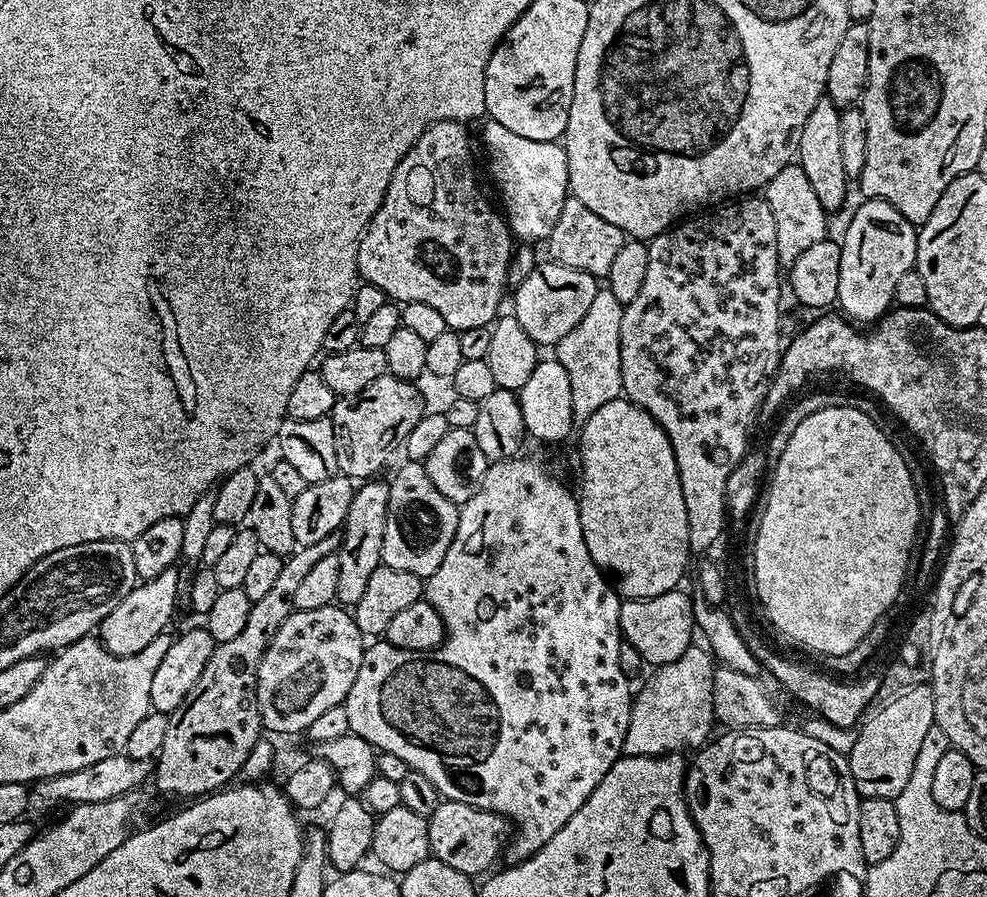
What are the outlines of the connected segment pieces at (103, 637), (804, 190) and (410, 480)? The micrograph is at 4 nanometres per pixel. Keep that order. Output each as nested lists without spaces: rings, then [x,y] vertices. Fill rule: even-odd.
[[[170,567],[157,577],[137,583],[135,588],[106,614],[106,618],[99,626],[98,639],[110,654],[115,656],[129,656],[138,654],[154,638],[165,635],[168,623],[176,610],[176,598],[180,592],[180,576],[175,567]]]
[[[793,162],[783,167],[765,185],[762,198],[770,206],[771,213],[774,214],[775,234],[781,263],[791,264],[804,250],[827,237],[828,214],[818,202],[818,196],[814,194],[813,186],[810,185],[799,163]]]
[[[404,462],[404,465],[393,474],[388,484],[390,502],[386,514],[386,530],[384,531],[384,545],[380,559],[386,566],[394,566],[394,570],[410,570],[410,574],[418,574],[427,578],[442,566],[442,558],[446,558],[446,550],[456,533],[458,518],[460,517],[457,505],[451,504],[430,482],[423,463]]]

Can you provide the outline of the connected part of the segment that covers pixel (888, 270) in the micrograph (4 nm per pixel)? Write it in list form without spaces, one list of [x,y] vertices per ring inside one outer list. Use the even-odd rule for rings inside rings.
[[[865,199],[864,204],[856,208],[856,213],[848,220],[848,229],[844,232],[844,240],[839,241],[841,248],[841,270],[838,275],[837,301],[839,311],[849,321],[860,326],[871,326],[889,311],[894,304],[894,286],[902,279],[902,274],[913,271],[916,262],[917,225],[900,213],[890,202],[885,200]]]

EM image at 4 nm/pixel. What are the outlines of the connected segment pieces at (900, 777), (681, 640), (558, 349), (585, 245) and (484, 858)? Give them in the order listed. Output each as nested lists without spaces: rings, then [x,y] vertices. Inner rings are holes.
[[[923,684],[895,696],[885,708],[875,709],[859,725],[857,741],[846,755],[856,790],[863,799],[895,800],[898,794],[902,794],[906,781],[914,771],[918,750],[926,739],[926,730],[930,730],[935,723],[934,694],[928,684]]]
[[[673,590],[666,594],[658,594],[649,600],[625,599],[620,605],[620,635],[623,643],[628,644],[651,666],[659,666],[674,662],[674,658],[682,658],[688,648],[693,647],[692,632],[694,625],[691,614],[691,598],[687,591]]]
[[[607,286],[597,287],[590,307],[586,309],[586,314],[582,314],[582,322],[566,334],[554,346],[554,359],[566,369],[566,374],[570,377],[570,399],[574,401],[574,421],[583,422],[594,414],[606,402],[617,399],[622,392],[622,366],[620,365],[620,339],[622,338],[622,318],[624,317],[624,305],[614,298]]]
[[[568,196],[554,224],[551,234],[546,239],[547,256],[553,263],[582,269],[597,278],[607,277],[610,266],[626,241],[625,231],[594,212],[587,201]]]
[[[441,799],[440,805],[427,817],[427,822],[429,853],[446,866],[454,866],[454,870],[473,878],[479,877],[479,872],[487,873],[493,867],[491,864],[499,858],[500,852],[502,856],[510,840],[510,824],[505,817],[490,810],[475,808],[466,802]]]

